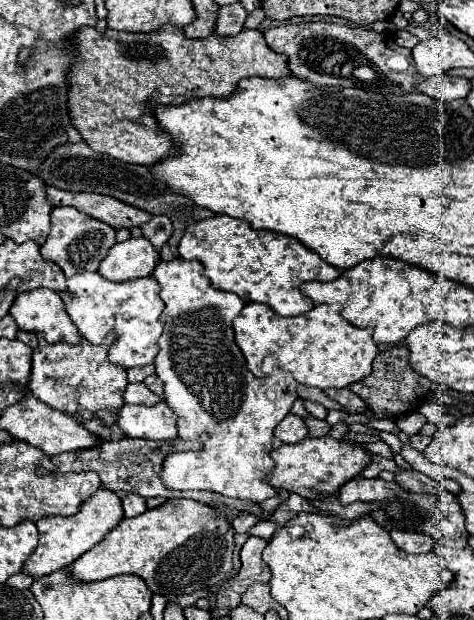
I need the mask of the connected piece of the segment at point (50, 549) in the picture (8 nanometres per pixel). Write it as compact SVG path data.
M98 489L92 497L88 497L82 503L80 511L72 517L54 517L54 515L42 517L40 521L36 521L36 527L40 531L40 543L38 543L36 551L24 563L24 569L22 569L24 575L40 579L44 575L50 575L54 571L68 567L82 553L92 549L94 545L98 545L104 539L104 535L120 523L122 517L124 517L124 513L122 513L120 499L116 493L112 493L108 489Z

